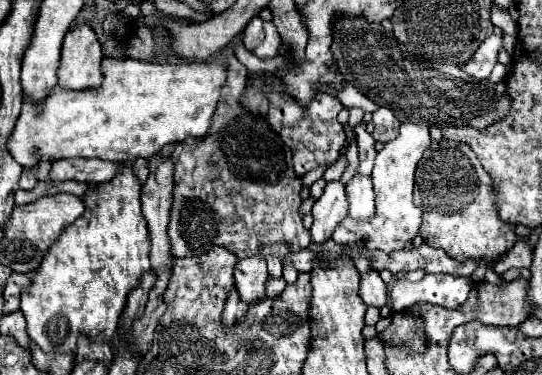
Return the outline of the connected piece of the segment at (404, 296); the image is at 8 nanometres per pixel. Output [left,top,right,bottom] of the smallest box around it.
[389,274,471,312]

